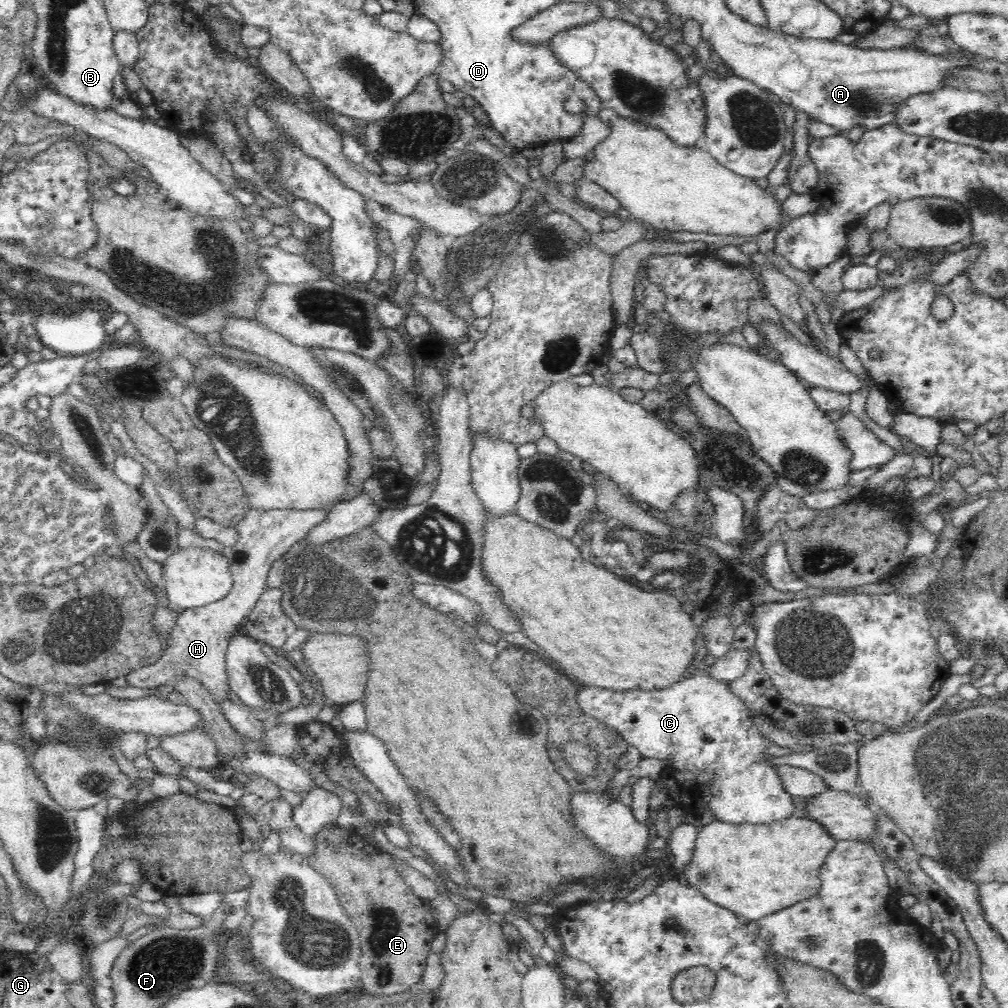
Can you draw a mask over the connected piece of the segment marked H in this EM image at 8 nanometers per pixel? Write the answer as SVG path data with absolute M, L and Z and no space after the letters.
M248 506L248 510L236 526L239 532L238 542L224 549L233 576L230 592L216 602L183 609L174 628L174 634L170 638L168 650L162 653L161 659L154 664L127 674L127 684L150 689L166 684L178 673L186 673L198 679L213 697L221 702L228 701L231 690L225 661L228 639L246 621L257 600L267 588L267 576L274 561L288 553L294 544L300 543L305 534L314 528L328 511L262 510Z

